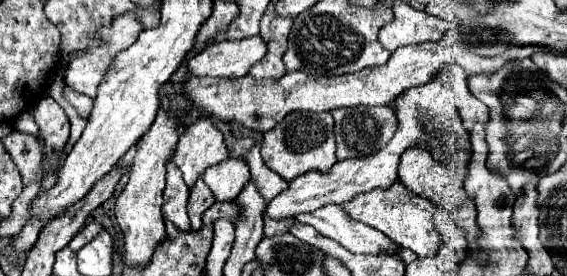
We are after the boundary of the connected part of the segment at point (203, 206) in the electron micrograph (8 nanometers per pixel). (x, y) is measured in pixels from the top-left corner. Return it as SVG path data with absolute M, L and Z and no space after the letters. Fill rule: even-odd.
M198 179L194 189L190 191L190 201L188 201L188 215L190 215L194 231L198 231L202 227L202 215L208 207L212 207L212 203L214 203L212 191L206 187L206 183L202 179Z

